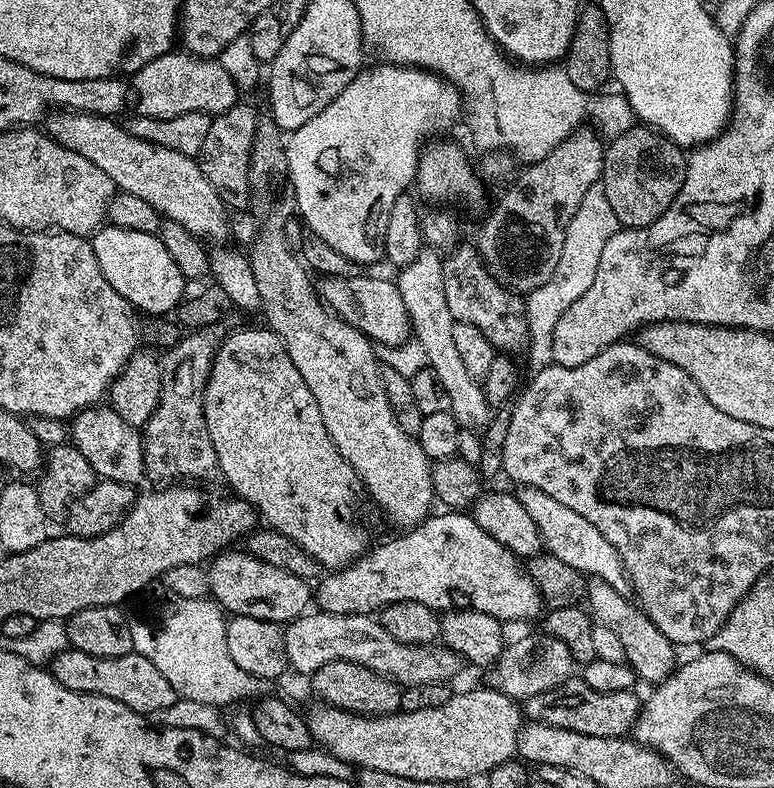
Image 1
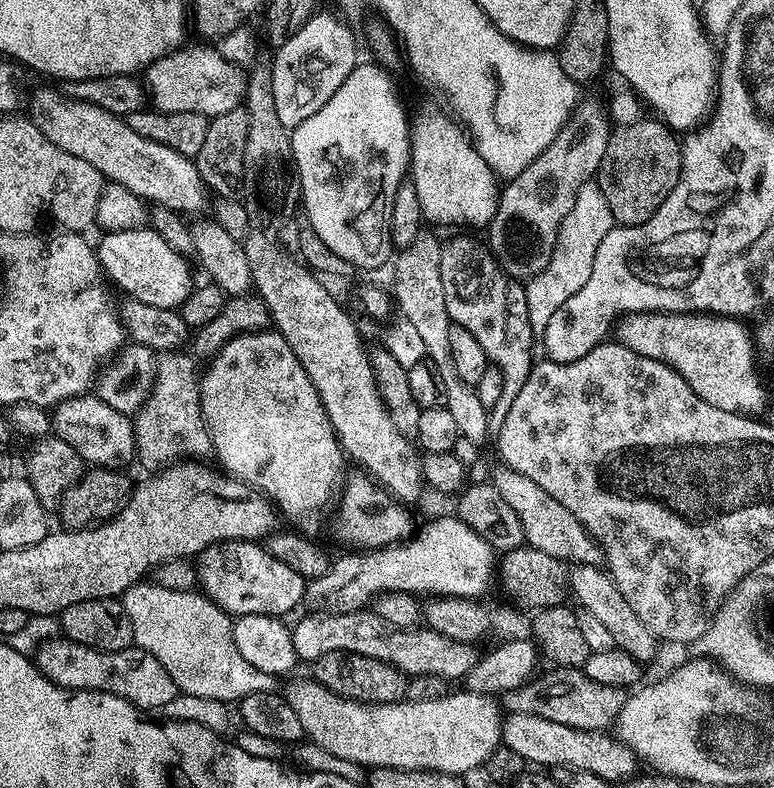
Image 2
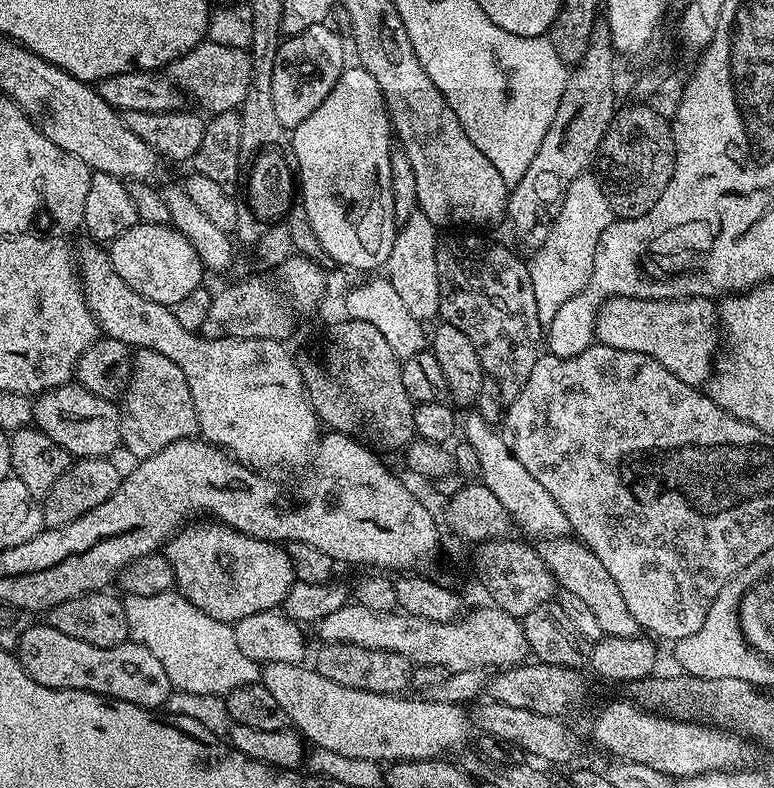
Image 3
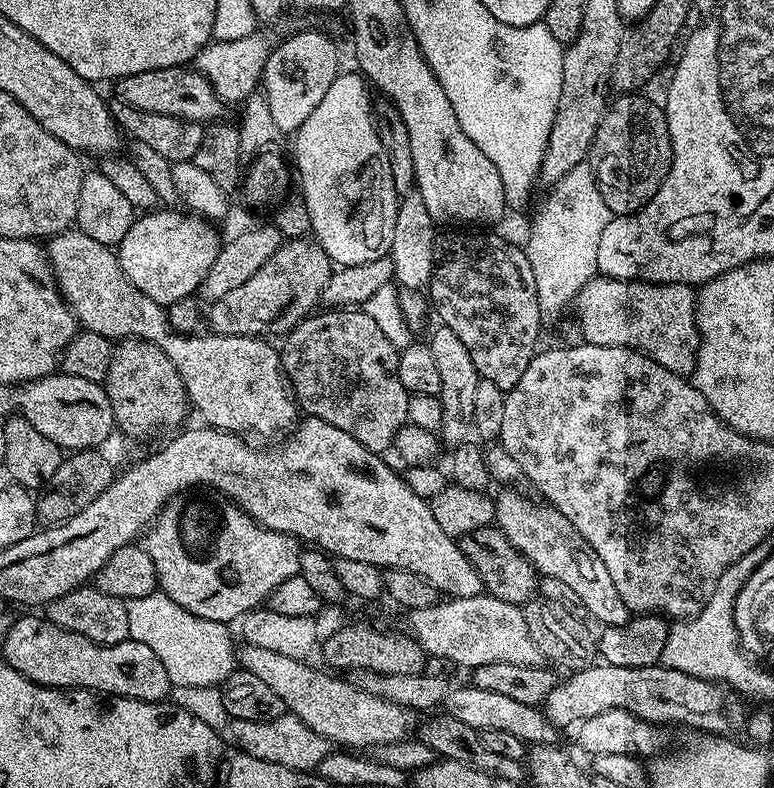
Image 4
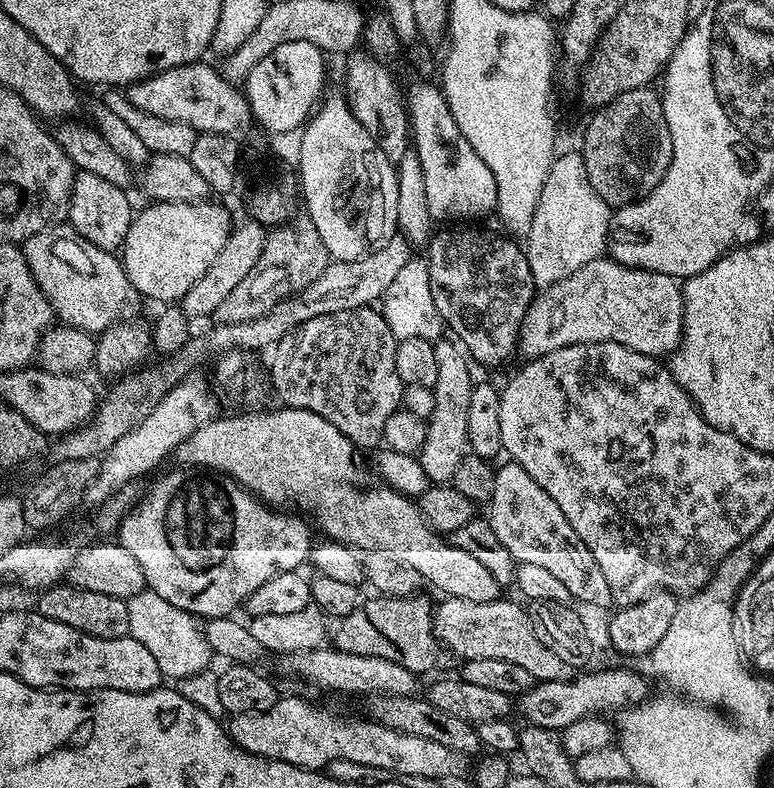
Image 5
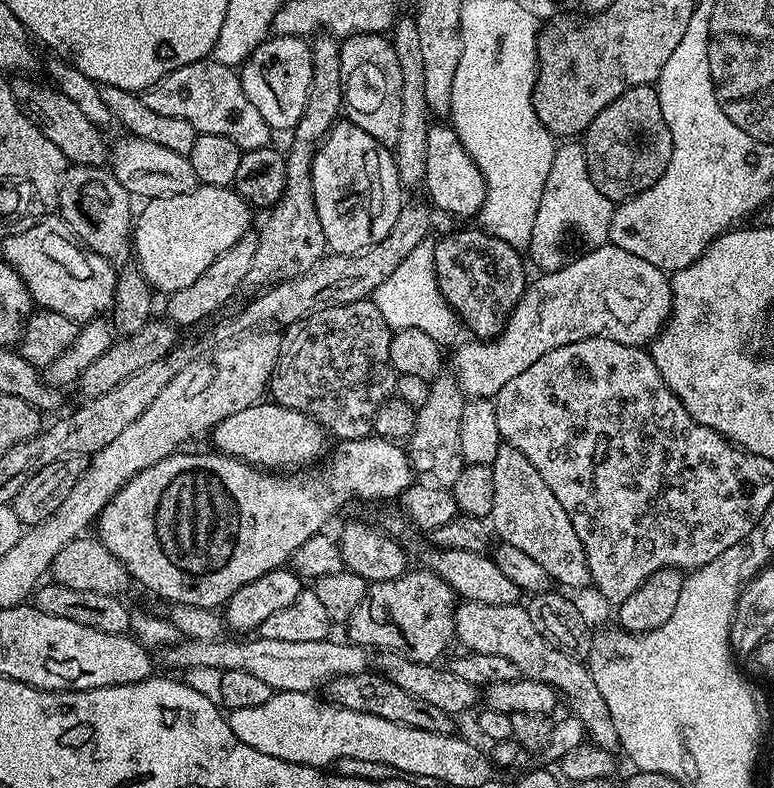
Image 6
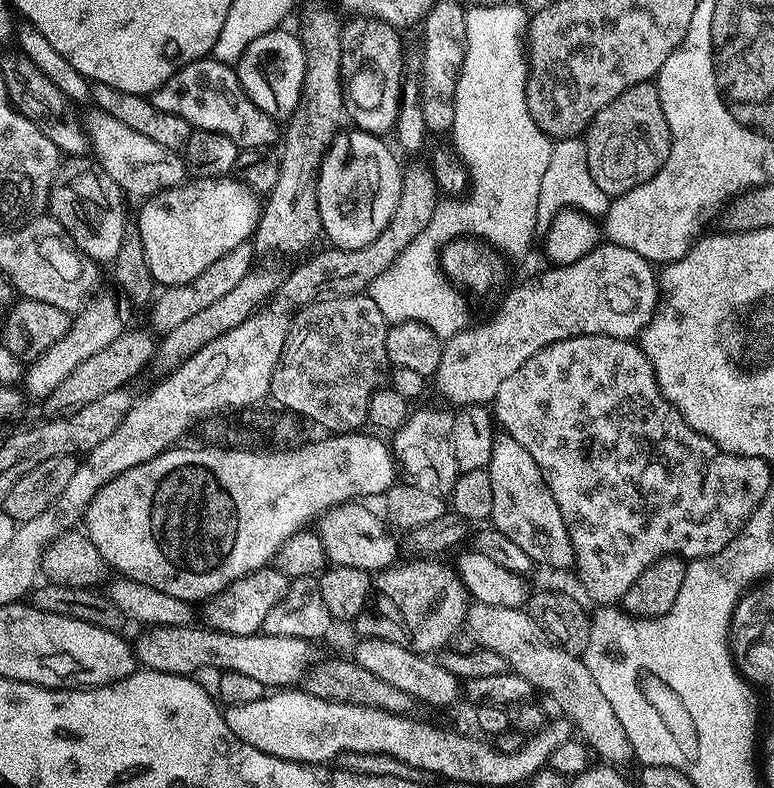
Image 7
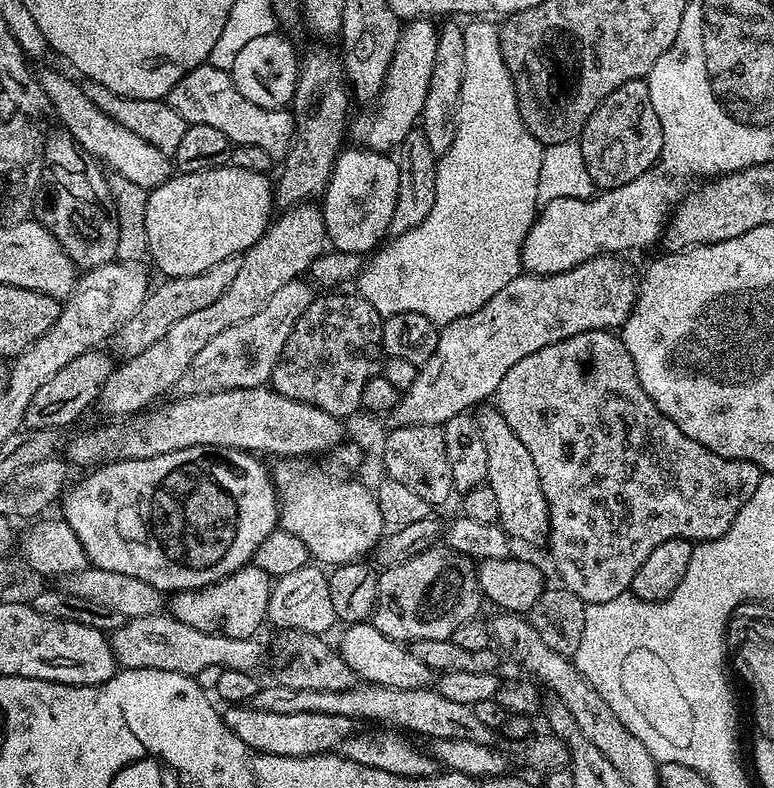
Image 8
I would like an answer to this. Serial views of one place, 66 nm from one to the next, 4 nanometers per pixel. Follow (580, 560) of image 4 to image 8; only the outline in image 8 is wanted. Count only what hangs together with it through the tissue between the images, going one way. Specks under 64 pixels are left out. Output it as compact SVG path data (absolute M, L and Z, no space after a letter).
M511 423L504 424L500 432L485 435L486 458L488 459L488 479L486 484L494 492L498 502L498 524L513 541L521 540L524 544L543 545L548 538L550 518L546 494L542 494L542 482L530 480L530 461L526 446L516 436L516 429Z

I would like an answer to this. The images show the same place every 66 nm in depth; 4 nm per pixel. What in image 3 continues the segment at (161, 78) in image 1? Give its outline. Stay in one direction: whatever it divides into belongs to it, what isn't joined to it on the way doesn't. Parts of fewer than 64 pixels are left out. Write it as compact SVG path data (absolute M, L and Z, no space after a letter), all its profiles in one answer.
M201 42L169 64L166 72L181 93L185 97L193 96L205 113L235 112L246 98L246 90L250 90L252 58L243 48Z

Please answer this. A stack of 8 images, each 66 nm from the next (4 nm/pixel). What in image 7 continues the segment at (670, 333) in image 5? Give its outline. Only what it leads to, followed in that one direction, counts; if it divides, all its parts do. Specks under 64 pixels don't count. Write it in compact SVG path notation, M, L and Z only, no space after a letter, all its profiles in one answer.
M611 242L597 243L582 258L578 258L569 264L561 264L559 266L548 266L545 272L540 272L537 276L532 276L529 280L521 282L517 288L512 288L504 296L504 301L496 308L496 313L489 318L485 324L473 323L471 326L464 328L458 334L454 334L449 340L444 341L444 349L442 350L442 360L438 362L438 370L434 377L436 388L440 391L440 396L444 400L449 400L455 406L463 406L466 404L482 404L491 405L491 400L500 392L500 387L507 385L512 379L514 370L518 370L527 360L534 358L534 354L538 354L538 350L542 350L546 346L550 346L559 340L566 338L578 338L579 336L609 336L610 338L618 338L619 340L632 340L639 337L645 325L648 324L653 313L656 312L656 302L658 299L658 272L652 261L642 258L642 254L634 254L634 250L626 250L626 246L618 246Z

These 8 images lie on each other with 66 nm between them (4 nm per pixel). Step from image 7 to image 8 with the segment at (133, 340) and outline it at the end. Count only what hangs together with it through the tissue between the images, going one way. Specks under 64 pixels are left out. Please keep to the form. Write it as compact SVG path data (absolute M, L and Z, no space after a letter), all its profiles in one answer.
M93 350L78 354L74 362L66 362L66 366L62 366L62 370L58 370L58 374L54 374L54 378L50 378L50 382L40 387L34 398L30 398L30 406L24 415L24 427L61 430L67 424L74 423L91 404L95 405L99 401L106 378L110 378L114 369L113 357L105 352Z

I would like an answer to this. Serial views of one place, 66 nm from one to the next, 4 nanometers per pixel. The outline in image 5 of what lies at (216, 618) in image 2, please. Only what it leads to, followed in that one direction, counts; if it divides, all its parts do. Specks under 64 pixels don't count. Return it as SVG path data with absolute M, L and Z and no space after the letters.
M145 588L127 601L129 611L129 635L146 646L146 650L157 659L159 670L163 677L170 680L194 675L207 669L214 653L209 646L208 637L204 634L199 621L188 612L178 609L154 594L152 589Z

